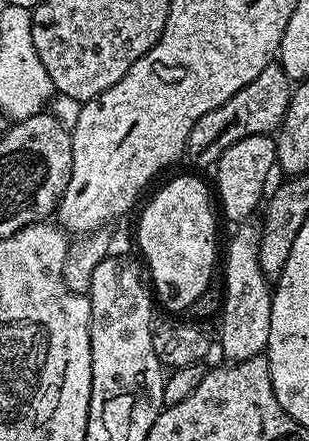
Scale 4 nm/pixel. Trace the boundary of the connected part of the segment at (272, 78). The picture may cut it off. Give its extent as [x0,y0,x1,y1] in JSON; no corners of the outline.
[185,62,293,167]

